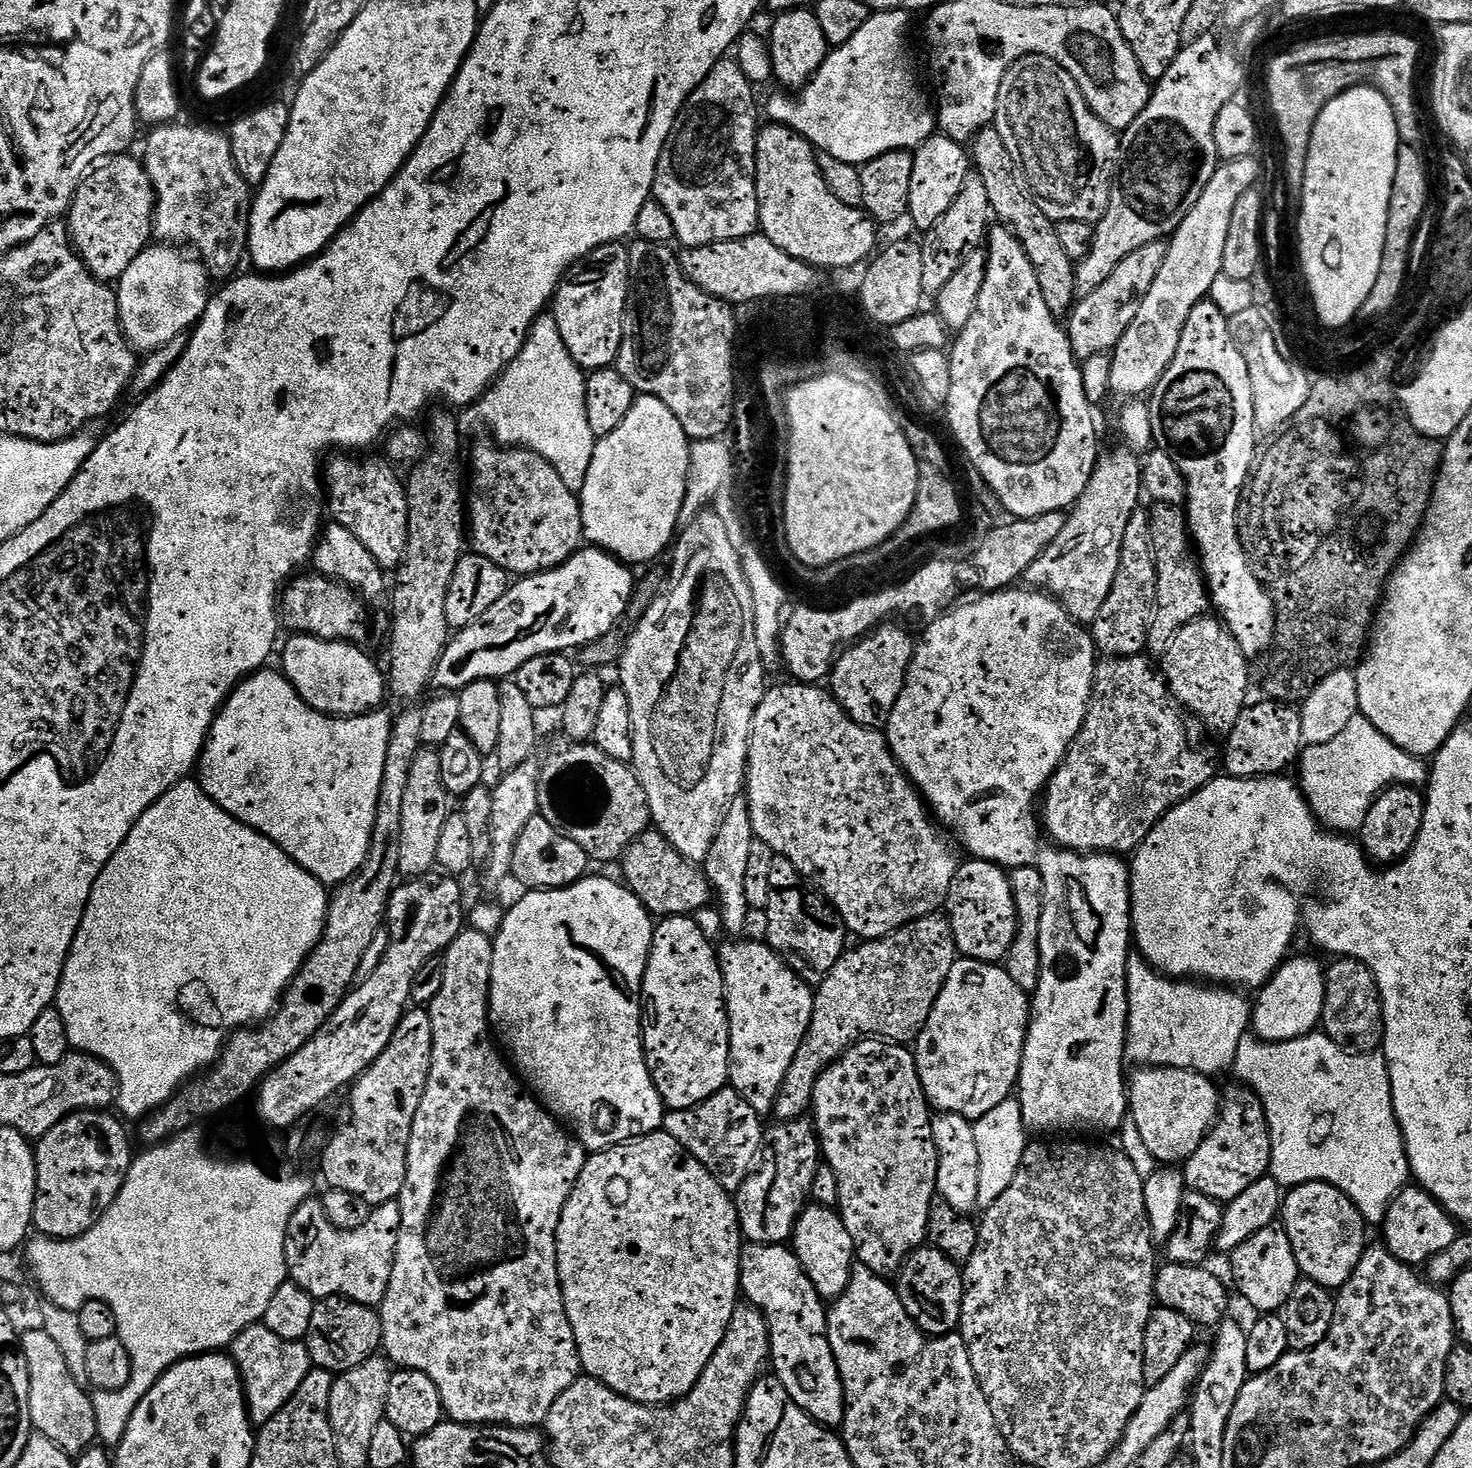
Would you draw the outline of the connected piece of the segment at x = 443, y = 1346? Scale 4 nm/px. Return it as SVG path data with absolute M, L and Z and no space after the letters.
M468 926L465 927L465 932L458 933L456 937L453 935L447 941L447 948L442 953L445 964L442 990L439 990L437 996L427 1005L430 1030L434 1034L432 1065L426 1082L426 1094L422 1094L418 1114L414 1114L414 1130L410 1130L406 1182L398 1197L402 1214L398 1246L390 1274L390 1286L386 1290L384 1301L378 1305L378 1311L382 1318L384 1335L382 1348L385 1353L388 1351L387 1359L401 1369L426 1374L426 1378L430 1378L430 1382L438 1386L445 1413L455 1423L536 1428L547 1421L554 1402L558 1402L558 1398L582 1372L574 1330L568 1321L558 1278L556 1231L562 1210L584 1169L586 1150L575 1136L561 1127L556 1117L535 1096L526 1091L525 1085L514 1075L513 1069L506 1063L490 1035L488 991L490 970L494 966L492 942L493 937Z

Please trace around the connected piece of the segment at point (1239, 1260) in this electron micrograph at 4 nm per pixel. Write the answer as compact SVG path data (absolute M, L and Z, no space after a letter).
M1280 1226L1258 1230L1258 1234L1246 1238L1242 1246L1230 1253L1230 1260L1237 1290L1244 1295L1245 1302L1250 1307L1257 1308L1257 1313L1260 1314L1279 1313L1302 1279L1294 1250L1290 1246L1290 1238Z

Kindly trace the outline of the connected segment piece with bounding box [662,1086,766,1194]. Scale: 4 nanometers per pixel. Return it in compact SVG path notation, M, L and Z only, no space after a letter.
M725 1086L693 1108L665 1111L662 1128L694 1158L698 1158L698 1162L710 1170L710 1174L729 1194L735 1194L757 1167L766 1140L766 1128L760 1125L760 1120L761 1113L756 1112L754 1106L742 1098L742 1094Z

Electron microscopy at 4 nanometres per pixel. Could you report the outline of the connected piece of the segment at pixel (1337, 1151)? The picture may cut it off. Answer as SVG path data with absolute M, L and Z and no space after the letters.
M1317 1030L1308 1033L1307 1036L1299 1036L1293 1040L1261 1040L1255 1034L1249 1034L1238 1042L1238 1054L1232 1063L1235 1079L1243 1082L1247 1087L1255 1092L1256 1097L1262 1102L1266 1110L1268 1119L1268 1129L1272 1139L1272 1166L1270 1174L1282 1186L1295 1186L1298 1184L1309 1184L1310 1182L1326 1182L1332 1184L1338 1190L1342 1190L1356 1204L1360 1216L1365 1225L1383 1225L1386 1214L1394 1202L1394 1198L1399 1194L1410 1180L1410 1169L1408 1167L1408 1155L1404 1149L1404 1136L1400 1133L1400 1123L1394 1110L1392 1101L1392 1087L1390 1086L1390 1074L1388 1073L1388 1063L1380 1054L1353 1054L1340 1048L1329 1036L1325 1036L1323 1031Z

